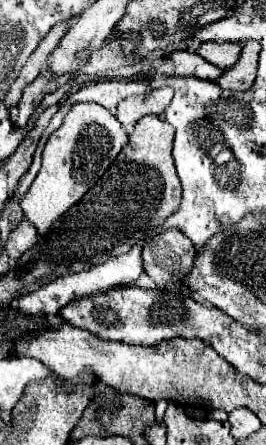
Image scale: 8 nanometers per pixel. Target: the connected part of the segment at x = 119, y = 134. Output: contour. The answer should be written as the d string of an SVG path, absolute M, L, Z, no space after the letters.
M78 102L72 106L64 124L48 138L42 152L42 168L32 182L28 194L20 200L24 216L44 236L52 224L64 216L80 198L104 176L116 154L128 144L124 126L104 106L96 102Z

